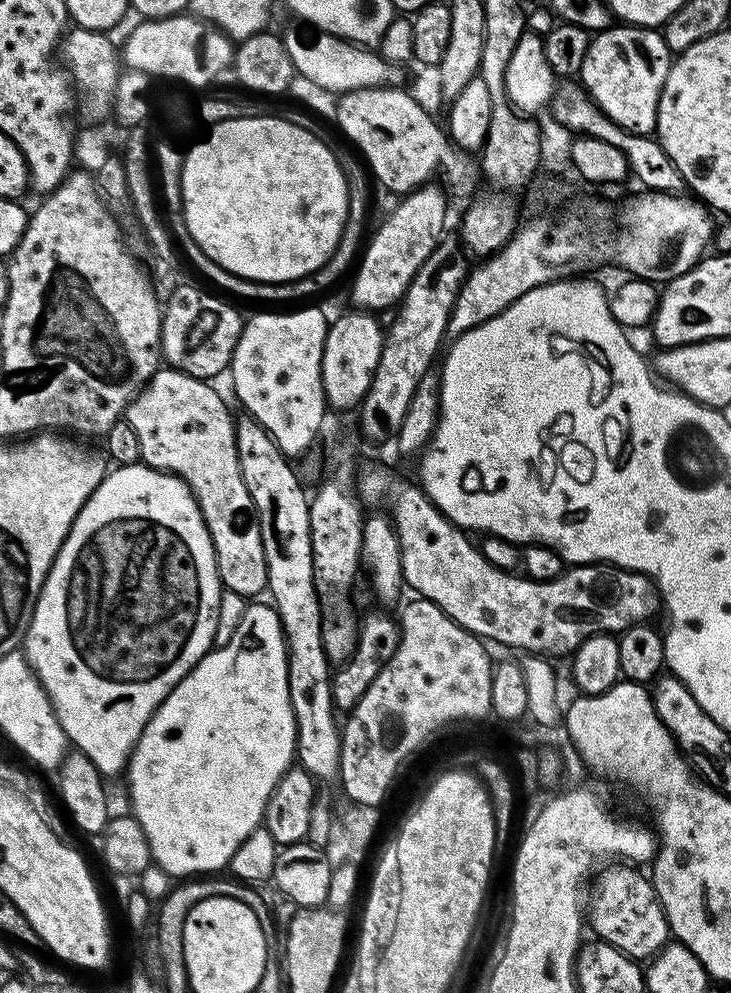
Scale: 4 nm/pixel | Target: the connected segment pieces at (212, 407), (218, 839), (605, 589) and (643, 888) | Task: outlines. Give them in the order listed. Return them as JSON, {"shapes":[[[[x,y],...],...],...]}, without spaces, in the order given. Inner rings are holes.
{"shapes":[[[[171,366],[161,367],[128,404],[126,419],[130,426],[134,426],[134,434],[138,434],[140,460],[149,464],[151,468],[156,468],[160,472],[170,472],[188,483],[188,488],[202,510],[216,551],[216,565],[221,585],[227,591],[229,588],[236,596],[256,598],[259,597],[256,595],[260,591],[263,593],[268,586],[266,554],[263,552],[260,523],[239,466],[234,416],[228,413],[223,398],[211,388],[212,386],[207,380],[187,376],[186,373],[177,372]]],[[[252,602],[248,609],[240,616],[240,621],[236,624],[236,629],[232,632],[232,637],[225,642],[224,645],[213,647],[211,652],[207,652],[196,665],[191,668],[190,671],[181,678],[180,681],[176,683],[176,689],[172,691],[169,696],[161,702],[159,708],[157,708],[156,713],[148,719],[148,724],[144,727],[144,732],[140,735],[140,741],[137,742],[135,749],[126,765],[126,777],[128,776],[128,796],[132,799],[132,808],[130,808],[131,815],[135,816],[136,821],[142,826],[142,830],[146,834],[148,839],[148,845],[152,851],[152,858],[155,867],[161,868],[163,872],[168,873],[169,877],[172,878],[196,878],[201,874],[216,874],[221,870],[227,869],[229,867],[230,861],[234,853],[238,850],[238,846],[242,846],[242,842],[258,827],[261,827],[262,821],[264,819],[264,811],[268,806],[268,799],[271,798],[272,792],[278,786],[278,782],[284,775],[288,773],[289,768],[293,767],[294,761],[297,759],[297,727],[295,712],[291,706],[291,696],[290,690],[288,689],[288,641],[285,640],[282,622],[279,620],[279,615],[276,613],[276,609],[271,603],[266,602],[266,604],[256,604],[260,602]],[[260,780],[260,792],[252,792],[256,788],[256,783]]],[[[376,464],[373,468],[364,468],[355,473],[354,476],[354,491],[361,503],[361,505],[369,506],[368,504],[376,504],[372,506],[382,506],[378,504],[388,503],[387,511],[390,513],[392,525],[396,527],[396,537],[400,543],[400,553],[402,554],[402,574],[404,575],[404,583],[410,589],[413,588],[417,597],[434,602],[440,607],[446,615],[454,622],[458,622],[458,626],[468,629],[474,635],[483,638],[485,641],[491,642],[493,640],[496,644],[505,644],[508,648],[521,648],[521,653],[524,654],[539,654],[545,658],[553,658],[552,656],[564,656],[575,653],[576,649],[582,646],[582,642],[586,642],[586,638],[596,636],[599,632],[606,632],[609,634],[619,634],[627,630],[632,624],[647,624],[653,619],[652,615],[662,608],[662,601],[660,598],[660,591],[656,589],[656,584],[650,577],[645,576],[643,572],[632,572],[628,568],[614,568],[607,563],[602,564],[582,564],[579,566],[569,567],[564,570],[560,576],[554,577],[548,581],[538,581],[529,579],[527,575],[517,574],[515,571],[504,571],[494,566],[484,557],[481,549],[476,544],[472,545],[468,541],[469,533],[465,529],[459,528],[457,524],[449,522],[440,511],[437,510],[436,504],[429,499],[428,495],[424,493],[423,488],[419,483],[408,480],[399,480],[390,469],[384,464]]],[[[612,862],[607,865],[595,877],[594,887],[590,892],[590,928],[597,937],[606,941],[610,946],[622,950],[630,959],[637,962],[647,962],[663,950],[665,944],[669,943],[670,933],[668,930],[668,919],[664,913],[664,907],[660,905],[660,899],[656,893],[656,887],[647,875],[644,876],[639,867],[629,866],[624,862]]]]}

